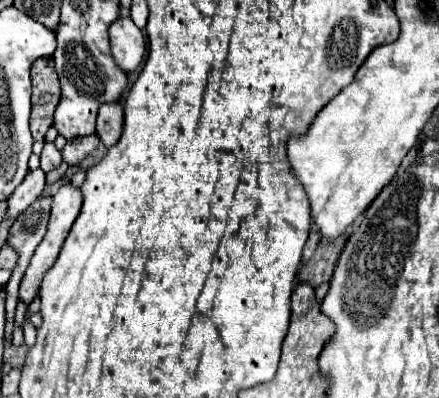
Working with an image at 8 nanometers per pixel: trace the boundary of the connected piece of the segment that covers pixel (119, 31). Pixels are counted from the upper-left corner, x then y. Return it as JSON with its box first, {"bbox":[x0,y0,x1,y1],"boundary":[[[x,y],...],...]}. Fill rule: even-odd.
{"bbox":[109,18,145,72],"boundary":[[[117,18],[109,26],[111,52],[119,68],[133,72],[145,56],[145,36],[131,18]]]}

